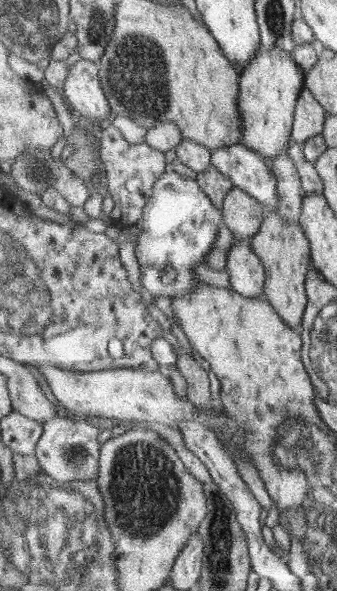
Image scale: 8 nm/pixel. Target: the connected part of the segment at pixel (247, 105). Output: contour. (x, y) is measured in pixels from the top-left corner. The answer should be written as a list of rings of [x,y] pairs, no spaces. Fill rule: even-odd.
[[[264,47],[258,49],[257,56],[254,57],[252,61],[250,61],[250,65],[241,70],[241,92],[239,96],[239,108],[241,111],[242,121],[244,122],[245,126],[244,136],[242,136],[241,140],[241,142],[244,145],[252,149],[254,152],[261,154],[262,156],[267,156],[273,159],[285,153],[285,150],[289,148],[289,145],[292,141],[295,110],[297,107],[299,97],[301,96],[302,92],[306,89],[306,75],[306,72],[302,71],[302,66],[298,65],[298,62],[296,62],[296,59],[294,59],[294,54],[286,52],[284,48],[273,48],[272,51]]]

